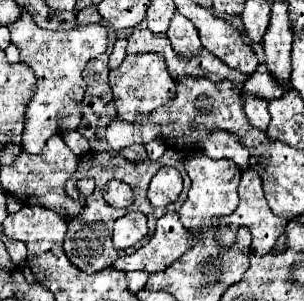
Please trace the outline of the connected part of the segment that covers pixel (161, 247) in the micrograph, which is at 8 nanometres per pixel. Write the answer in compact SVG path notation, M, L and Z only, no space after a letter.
M166 213L158 219L156 231L150 241L132 255L118 257L114 269L122 273L130 271L148 271L158 273L164 271L170 263L174 263L186 249L190 249L192 235L180 223L178 213Z

